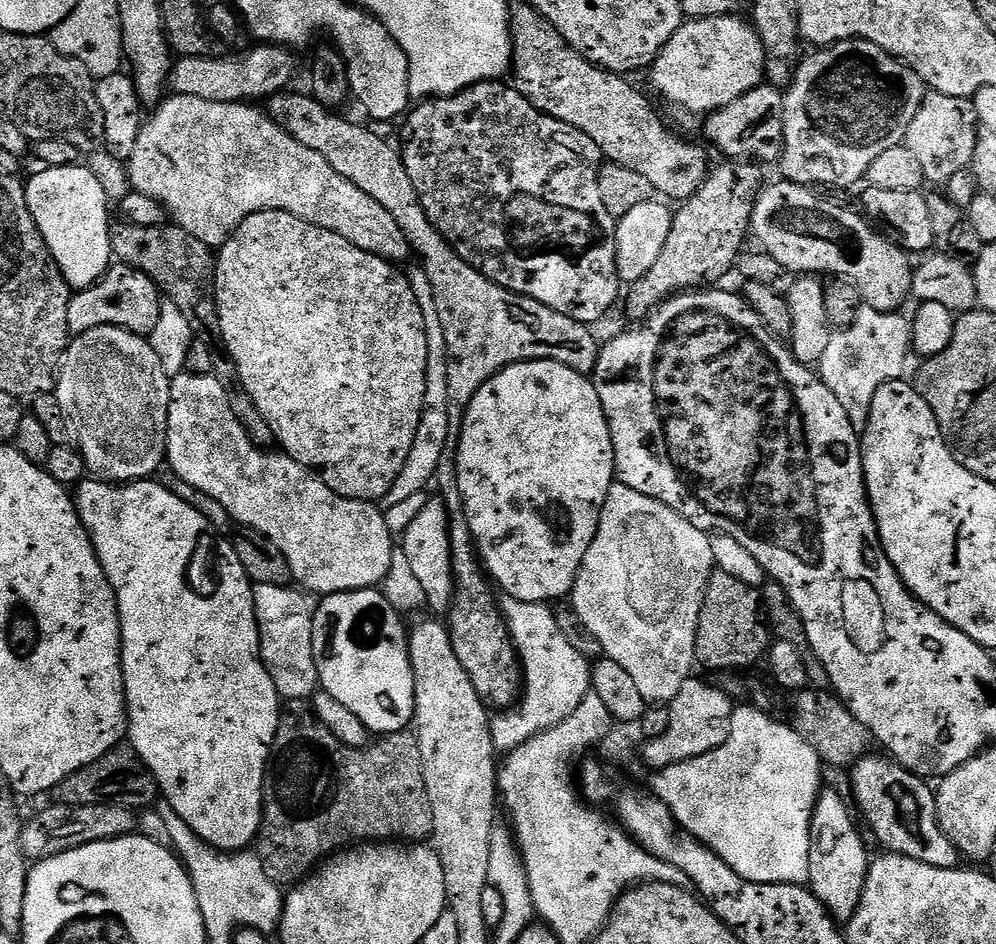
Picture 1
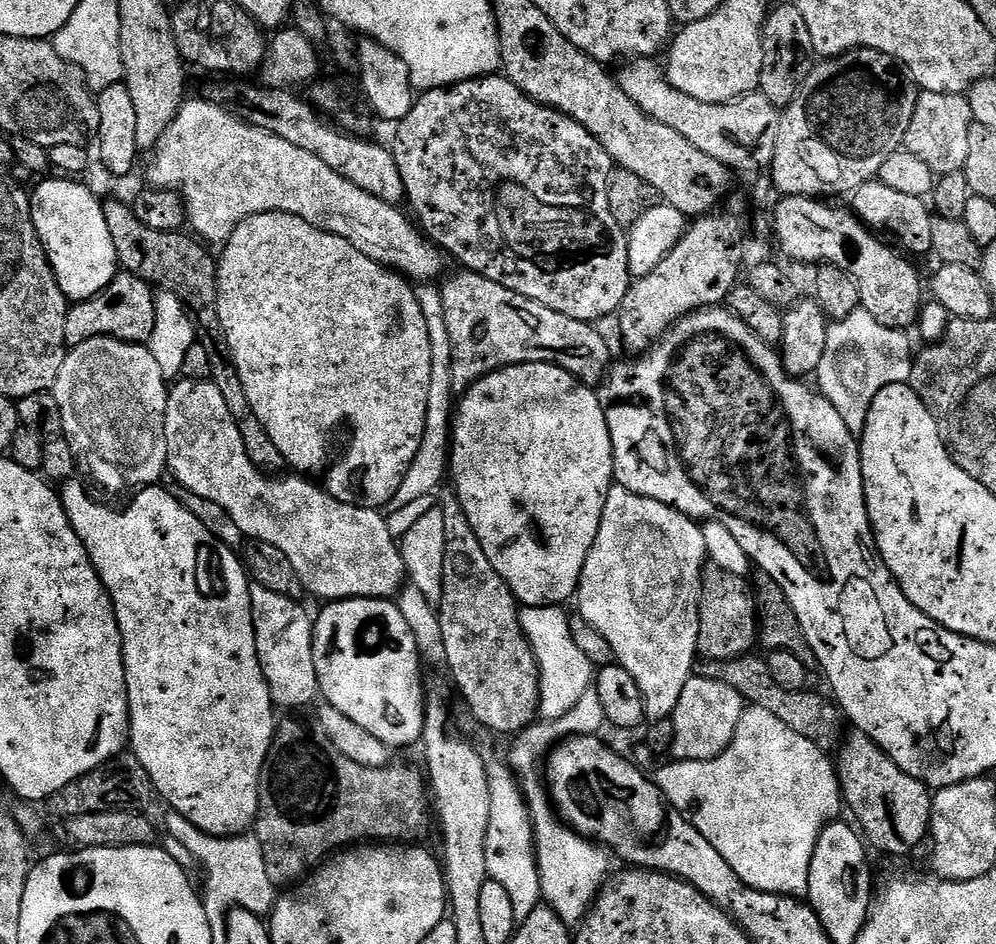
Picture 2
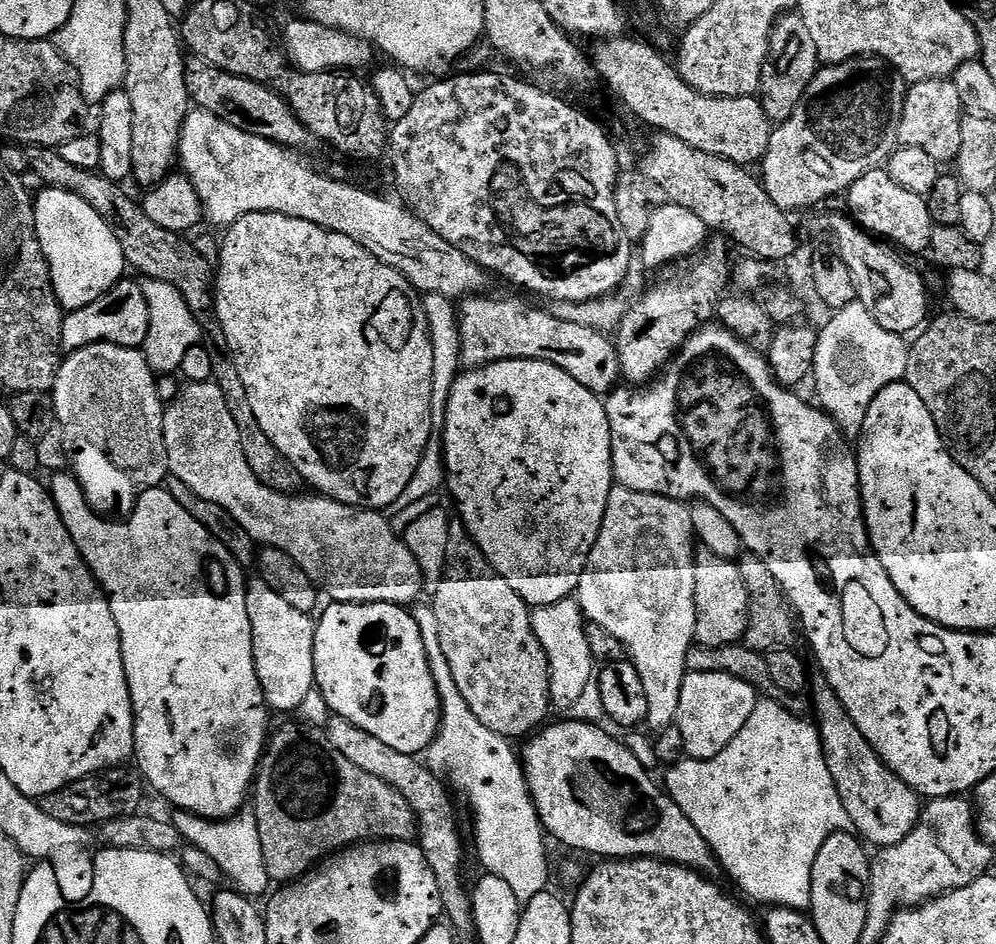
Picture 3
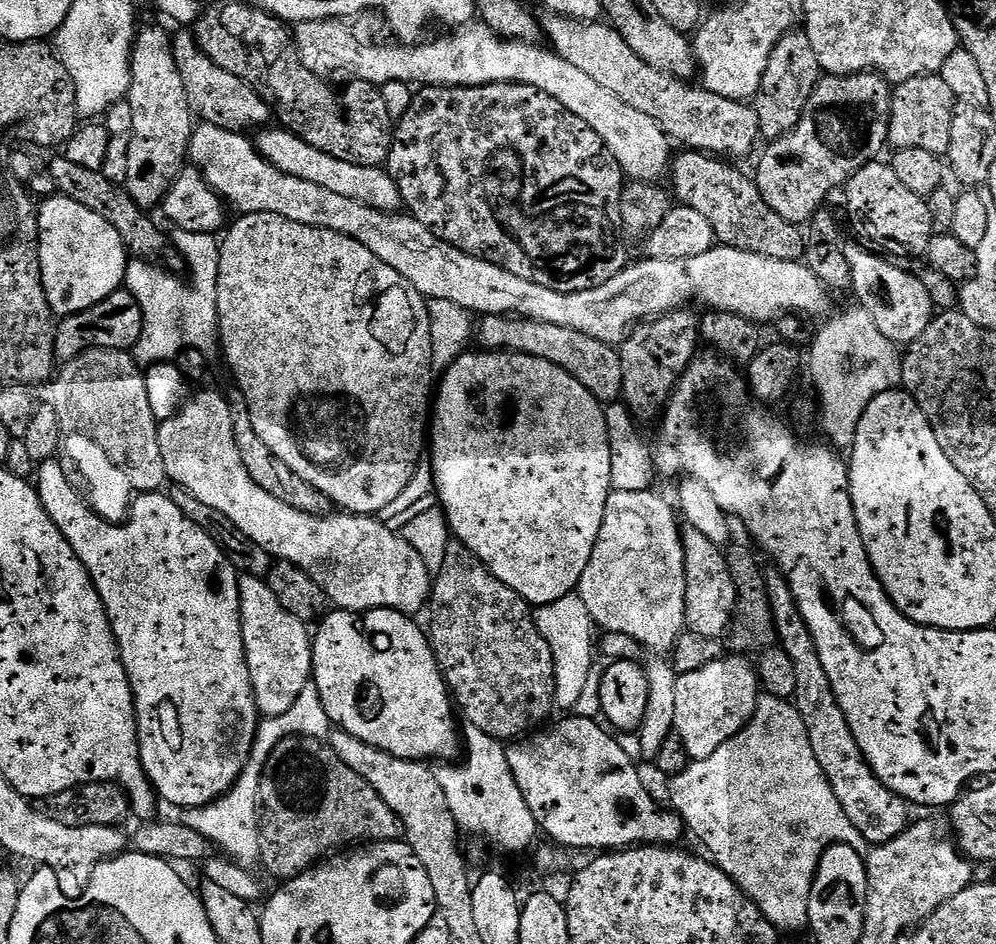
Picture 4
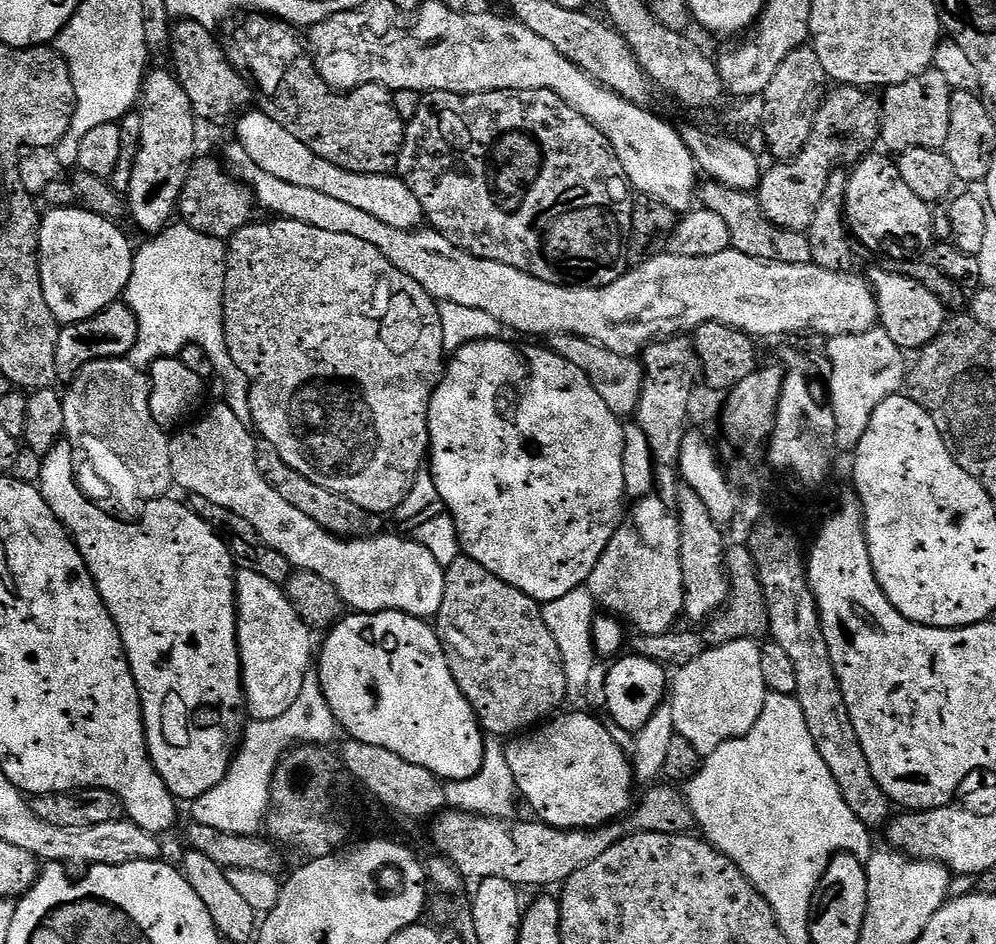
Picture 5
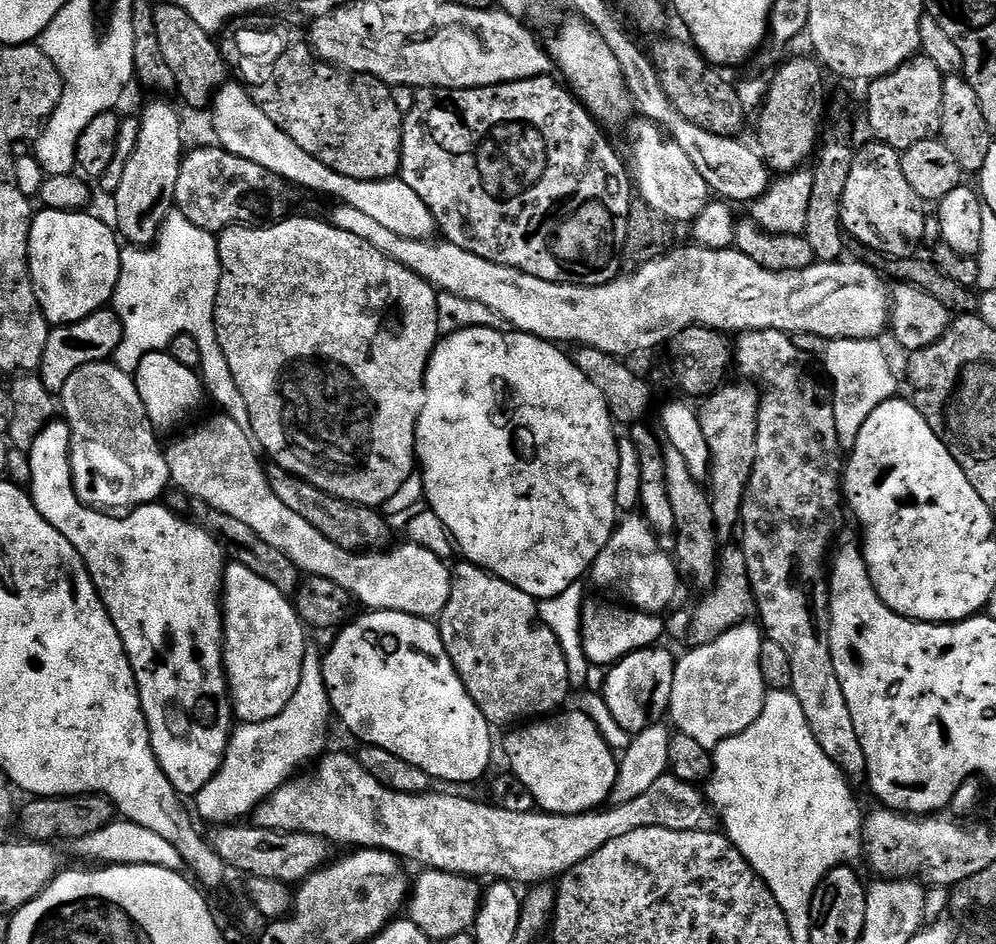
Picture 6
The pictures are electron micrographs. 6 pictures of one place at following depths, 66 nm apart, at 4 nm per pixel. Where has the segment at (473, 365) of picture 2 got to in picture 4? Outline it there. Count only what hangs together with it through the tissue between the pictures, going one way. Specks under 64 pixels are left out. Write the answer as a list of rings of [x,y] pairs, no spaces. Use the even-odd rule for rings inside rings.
[[[486,316],[478,324],[478,344],[484,350],[521,352],[542,358],[546,362],[554,362],[562,370],[578,378],[578,382],[582,382],[582,386],[586,386],[586,390],[590,390],[590,394],[594,394],[594,398],[605,406],[623,397],[624,374],[619,351],[613,345],[598,342],[598,338],[578,334],[578,330],[566,330],[566,326],[550,326],[533,320]]]

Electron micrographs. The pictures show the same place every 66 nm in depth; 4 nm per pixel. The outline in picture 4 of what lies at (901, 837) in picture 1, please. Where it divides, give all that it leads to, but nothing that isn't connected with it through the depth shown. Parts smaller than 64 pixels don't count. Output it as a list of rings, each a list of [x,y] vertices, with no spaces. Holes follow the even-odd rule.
[[[773,579],[770,591],[779,643],[786,650],[786,654],[794,658],[794,666],[798,666],[800,683],[798,707],[800,713],[804,715],[805,722],[808,723],[814,756],[818,758],[842,810],[846,810],[846,818],[850,818],[850,822],[858,826],[862,838],[866,838],[872,846],[890,842],[898,838],[898,834],[907,830],[910,823],[910,817],[908,817],[910,805],[907,800],[902,799],[878,779],[862,754],[850,730],[850,722],[846,722],[846,714],[838,702],[830,678],[820,661],[820,654],[816,649],[811,630],[798,615],[797,600],[793,596],[793,590],[789,587],[787,579]]]

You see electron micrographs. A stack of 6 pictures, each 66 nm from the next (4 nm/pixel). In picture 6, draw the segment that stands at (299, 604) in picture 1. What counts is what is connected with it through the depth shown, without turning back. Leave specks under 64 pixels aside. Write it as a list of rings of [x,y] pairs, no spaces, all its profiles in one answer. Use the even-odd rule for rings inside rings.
[[[229,563],[224,570],[222,589],[224,614],[224,673],[228,675],[228,690],[232,697],[232,711],[237,721],[245,724],[262,722],[282,714],[298,690],[302,678],[302,658],[306,643],[306,625],[296,612],[295,603],[278,586],[270,586],[266,578],[258,578],[254,570]]]

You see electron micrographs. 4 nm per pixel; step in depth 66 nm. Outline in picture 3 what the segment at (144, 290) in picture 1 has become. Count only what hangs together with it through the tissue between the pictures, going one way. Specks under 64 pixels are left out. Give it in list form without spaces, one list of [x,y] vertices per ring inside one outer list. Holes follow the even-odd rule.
[[[125,278],[106,294],[102,294],[98,302],[90,302],[90,306],[82,306],[65,315],[60,347],[68,354],[95,344],[117,344],[123,348],[143,349],[149,330],[150,306],[146,302],[146,294],[142,294],[139,282]]]

